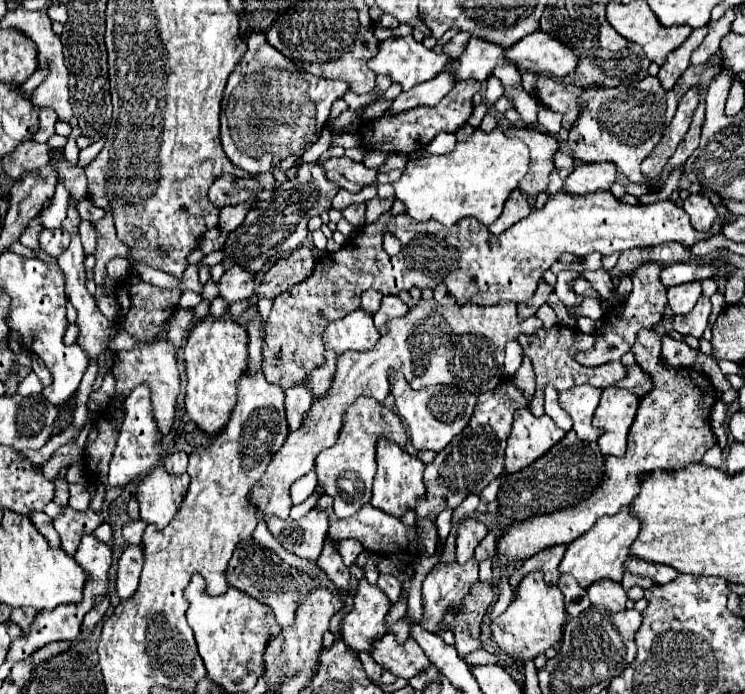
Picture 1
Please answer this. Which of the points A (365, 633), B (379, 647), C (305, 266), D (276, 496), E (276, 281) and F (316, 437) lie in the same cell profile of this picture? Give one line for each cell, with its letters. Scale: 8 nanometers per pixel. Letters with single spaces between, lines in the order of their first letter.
A
B
C E
D F

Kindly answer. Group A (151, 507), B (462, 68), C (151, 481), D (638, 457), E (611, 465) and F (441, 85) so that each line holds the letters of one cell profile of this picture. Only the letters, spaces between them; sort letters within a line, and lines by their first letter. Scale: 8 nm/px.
A C
B
D E
F

